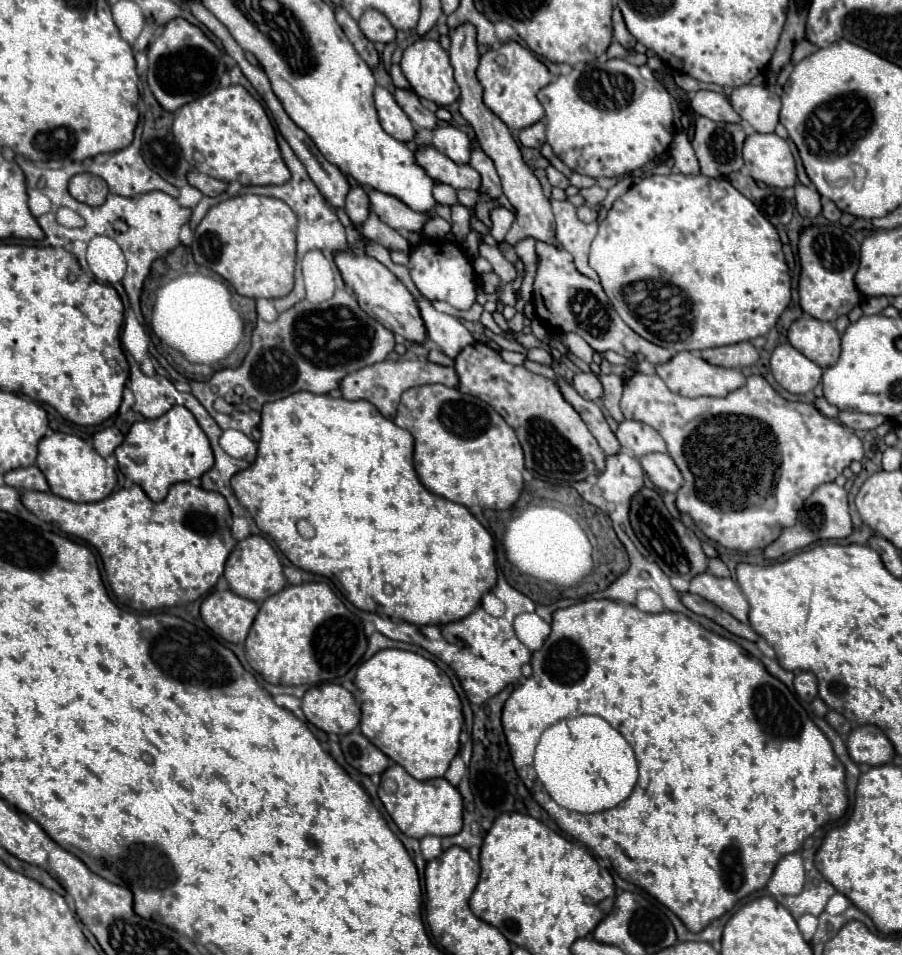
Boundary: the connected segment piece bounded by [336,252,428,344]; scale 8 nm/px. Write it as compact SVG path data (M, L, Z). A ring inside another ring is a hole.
M338 252L336 254L336 266L340 268L340 274L342 274L346 286L350 286L354 290L360 308L368 316L372 316L382 326L386 326L390 332L406 338L412 344L422 344L428 338L424 320L420 316L420 308L418 308L414 296L408 292L408 288L384 264L380 264L378 260L374 260L366 254Z

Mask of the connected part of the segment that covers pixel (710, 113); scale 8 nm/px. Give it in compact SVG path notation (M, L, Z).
M698 90L692 94L690 106L696 114L712 118L716 122L740 122L742 118L734 112L732 104L724 94L710 92L710 90Z

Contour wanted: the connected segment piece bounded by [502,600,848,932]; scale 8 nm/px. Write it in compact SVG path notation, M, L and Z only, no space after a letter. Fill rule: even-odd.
M586 600L576 606L556 610L554 620L552 620L552 634L546 638L546 644L532 654L532 670L534 670L532 676L526 678L510 694L510 698L506 700L504 710L502 710L502 726L504 726L506 740L508 740L510 756L512 756L512 762L516 766L516 772L520 774L522 782L534 794L536 802L556 820L556 824L568 836L586 844L586 847L599 858L610 860L614 870L620 874L620 878L644 888L658 902L668 906L686 924L686 928L690 932L704 930L712 920L730 912L742 898L750 896L756 890L762 890L768 884L780 858L784 858L786 854L798 852L802 848L804 840L808 836L812 836L824 822L840 820L846 814L846 808L848 808L846 784L844 784L846 770L844 770L842 762L836 758L826 736L808 718L806 710L800 706L796 696L778 678L768 674L768 670L764 668L764 664L758 658L750 656L734 640L728 640L724 636L704 630L698 622L692 622L686 614L680 614L680 612L646 614L646 612L640 612L636 606L618 604L614 600ZM580 714L602 716L634 748L640 778L634 786L634 792L626 798L626 802L622 802L622 808L618 804L616 808L604 810L600 814L578 814L578 812L566 810L566 808L558 806L548 796L548 792L542 790L542 784L536 778L532 758L534 758L534 748L536 748L538 736L552 722L558 722L562 718L574 718Z

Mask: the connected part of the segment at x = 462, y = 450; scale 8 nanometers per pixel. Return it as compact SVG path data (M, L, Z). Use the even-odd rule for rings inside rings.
M442 384L418 386L418 388L406 390L402 394L394 422L414 436L414 442L416 442L414 468L418 472L420 482L432 494L438 494L438 496L442 496L450 502L462 504L466 508L482 506L482 508L490 508L490 510L508 510L520 498L520 492L524 486L522 446L520 446L514 430L486 402L482 402L474 396L462 394L456 388L442 386Z

